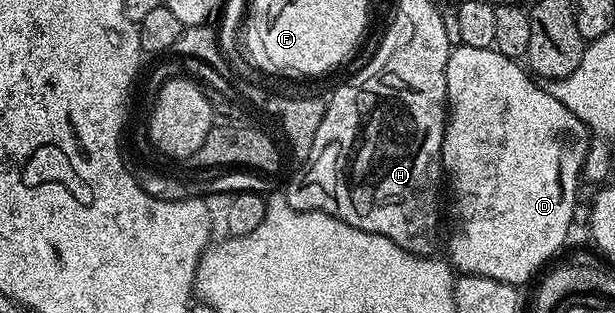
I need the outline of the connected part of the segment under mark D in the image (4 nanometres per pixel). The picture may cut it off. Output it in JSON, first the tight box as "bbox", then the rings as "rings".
{"bbox":[443,44,593,287],"rings":[[[459,44],[451,51],[447,65],[449,113],[443,133],[443,169],[449,175],[449,190],[451,186],[459,213],[459,223],[451,234],[449,262],[460,275],[476,274],[522,287],[522,282],[534,279],[556,257],[554,254],[562,248],[571,230],[575,193],[593,138],[587,125],[554,98],[550,89],[542,90],[538,84],[516,59],[507,58],[500,50]]]}

